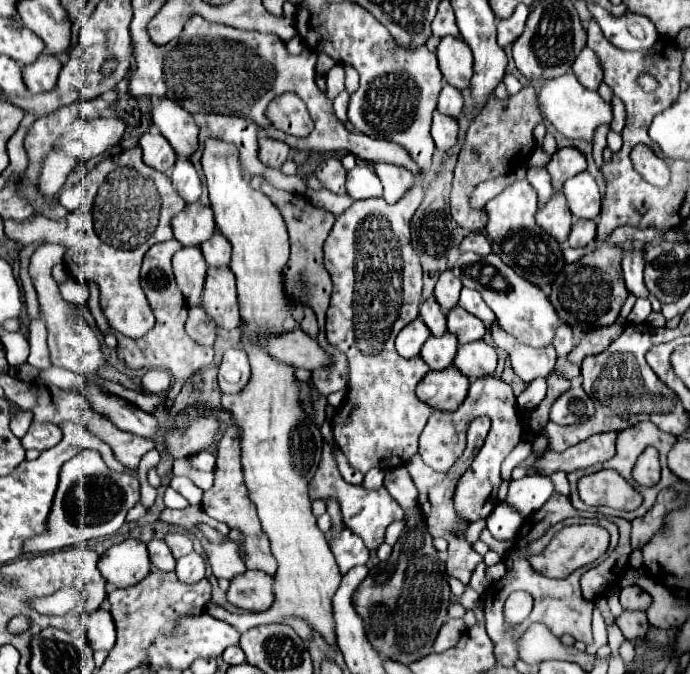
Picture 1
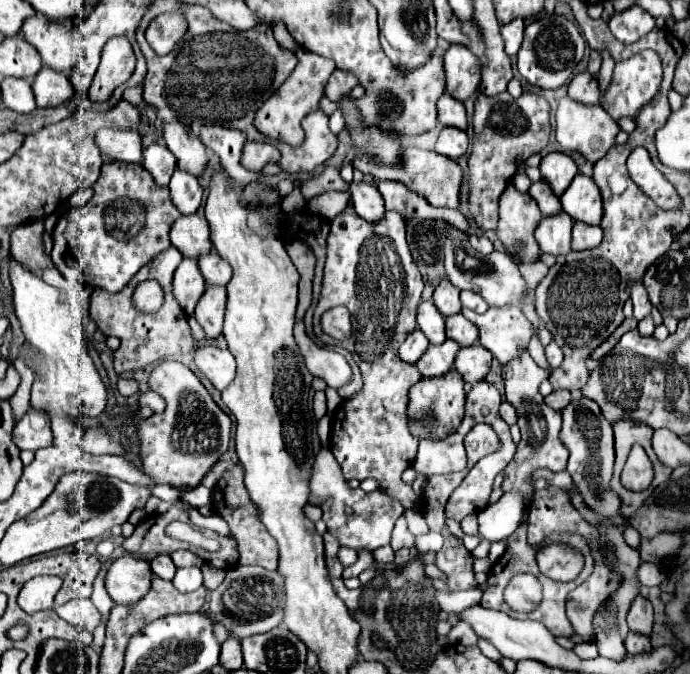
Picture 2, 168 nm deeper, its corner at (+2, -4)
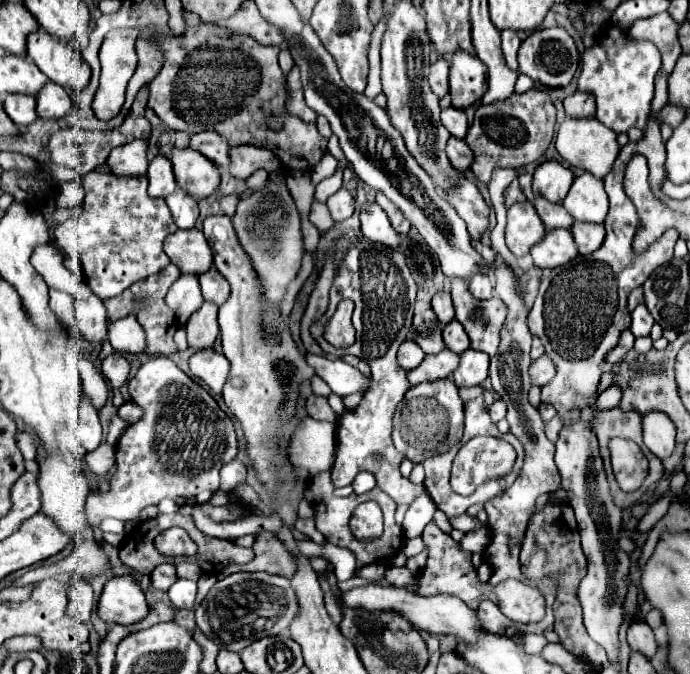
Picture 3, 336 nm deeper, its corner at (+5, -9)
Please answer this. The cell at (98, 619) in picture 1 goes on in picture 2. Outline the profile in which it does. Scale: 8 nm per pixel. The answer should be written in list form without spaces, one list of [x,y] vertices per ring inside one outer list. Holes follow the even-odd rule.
[[[77,598],[75,602],[67,602],[59,608],[59,616],[63,620],[67,620],[69,624],[73,624],[79,630],[87,630],[93,632],[99,624],[103,624],[103,616],[101,612],[93,606],[91,600],[81,600]]]

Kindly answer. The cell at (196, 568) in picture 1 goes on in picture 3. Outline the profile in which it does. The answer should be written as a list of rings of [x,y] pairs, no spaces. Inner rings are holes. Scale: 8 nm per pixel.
[[[178,579],[170,591],[168,597],[176,609],[194,609],[194,597],[196,597],[196,581]]]

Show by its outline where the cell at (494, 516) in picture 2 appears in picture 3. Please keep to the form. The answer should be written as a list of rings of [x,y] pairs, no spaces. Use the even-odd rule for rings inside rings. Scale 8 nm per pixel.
[[[480,525],[476,531],[470,531],[460,539],[460,549],[468,551],[468,553],[482,553],[486,545],[488,545],[488,527],[486,525]]]

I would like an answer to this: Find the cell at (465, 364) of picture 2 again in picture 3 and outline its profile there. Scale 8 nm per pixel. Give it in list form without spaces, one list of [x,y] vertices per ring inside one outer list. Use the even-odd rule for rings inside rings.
[[[466,349],[460,355],[460,365],[454,371],[454,383],[458,387],[480,385],[488,377],[488,355],[476,349]]]

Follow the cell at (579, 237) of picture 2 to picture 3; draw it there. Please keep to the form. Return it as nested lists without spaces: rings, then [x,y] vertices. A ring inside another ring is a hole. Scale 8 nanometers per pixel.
[[[574,221],[572,235],[578,245],[578,251],[582,255],[588,255],[588,253],[594,253],[604,243],[604,225]]]

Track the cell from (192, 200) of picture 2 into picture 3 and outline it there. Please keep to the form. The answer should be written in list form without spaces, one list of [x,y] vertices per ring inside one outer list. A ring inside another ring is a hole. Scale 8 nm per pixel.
[[[176,189],[170,197],[166,197],[166,203],[172,211],[172,219],[178,225],[178,229],[192,229],[198,221],[198,201],[188,195],[182,189]]]

